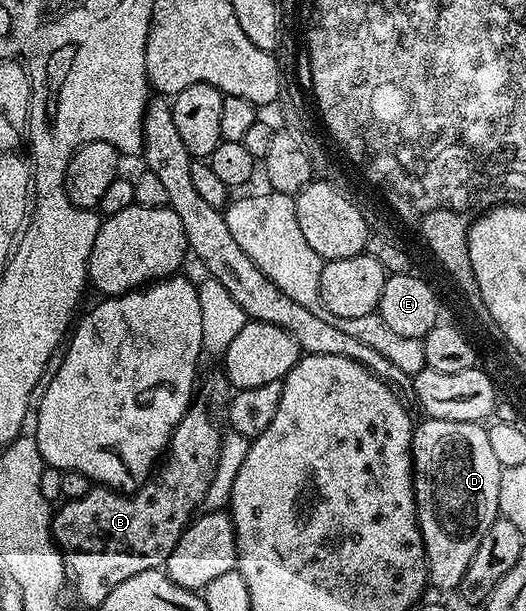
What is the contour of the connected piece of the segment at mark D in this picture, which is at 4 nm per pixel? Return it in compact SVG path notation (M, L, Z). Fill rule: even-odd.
M432 420L416 423L411 433L411 462L415 469L415 509L419 519L421 538L427 559L427 579L439 588L458 589L477 545L485 538L485 530L493 526L500 515L499 487L501 469L497 457L489 447L489 434L482 423L453 422L452 420Z

